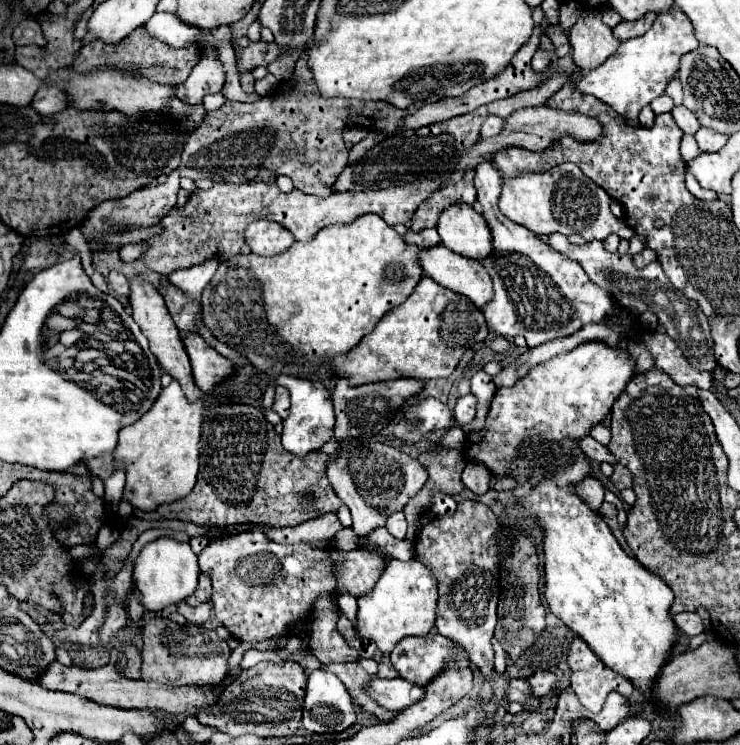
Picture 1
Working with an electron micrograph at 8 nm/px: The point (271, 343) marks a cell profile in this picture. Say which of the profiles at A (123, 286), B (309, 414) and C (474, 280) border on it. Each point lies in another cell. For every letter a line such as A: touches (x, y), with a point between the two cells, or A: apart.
A: apart
B: touches (303, 379)
C: touches (420, 263)

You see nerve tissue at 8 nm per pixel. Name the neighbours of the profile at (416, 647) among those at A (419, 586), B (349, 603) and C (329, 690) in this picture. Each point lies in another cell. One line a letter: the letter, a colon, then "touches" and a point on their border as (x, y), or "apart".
A: touches (410, 636)
B: apart
C: apart

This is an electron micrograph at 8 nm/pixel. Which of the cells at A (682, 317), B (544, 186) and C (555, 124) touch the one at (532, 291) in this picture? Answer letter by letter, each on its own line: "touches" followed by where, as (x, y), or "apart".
A: touches (596, 284)
B: touches (507, 216)
C: touches (482, 161)

